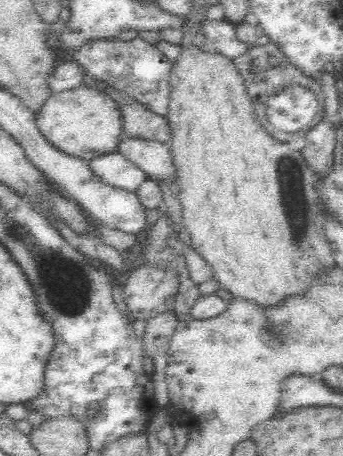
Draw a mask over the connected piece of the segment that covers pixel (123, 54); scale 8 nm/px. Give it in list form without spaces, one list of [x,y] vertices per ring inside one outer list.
[[[138,35],[131,40],[93,40],[79,50],[70,52],[69,57],[81,64],[87,77],[103,82],[106,88],[121,91],[127,97],[149,105],[149,109],[159,115],[167,114],[170,84],[169,75],[172,61],[159,50],[159,47]]]

